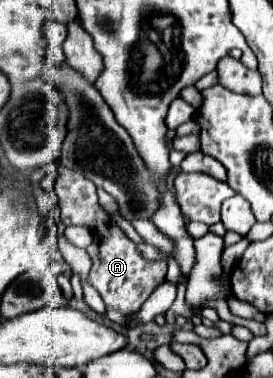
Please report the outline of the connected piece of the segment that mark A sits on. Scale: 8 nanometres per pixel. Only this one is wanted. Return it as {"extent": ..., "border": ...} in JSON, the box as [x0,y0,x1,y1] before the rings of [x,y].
{"extent":[55,165,167,323],"border":[[[59,165],[55,193],[59,199],[61,221],[65,225],[85,225],[93,233],[93,245],[87,249],[89,257],[93,259],[89,281],[95,285],[107,305],[107,319],[111,319],[113,323],[127,323],[127,315],[141,309],[149,295],[165,281],[167,265],[147,263],[145,259],[141,259],[141,253],[137,251],[135,243],[111,221],[111,215],[101,209],[95,185],[89,183],[81,173],[69,171],[67,167]]]}

